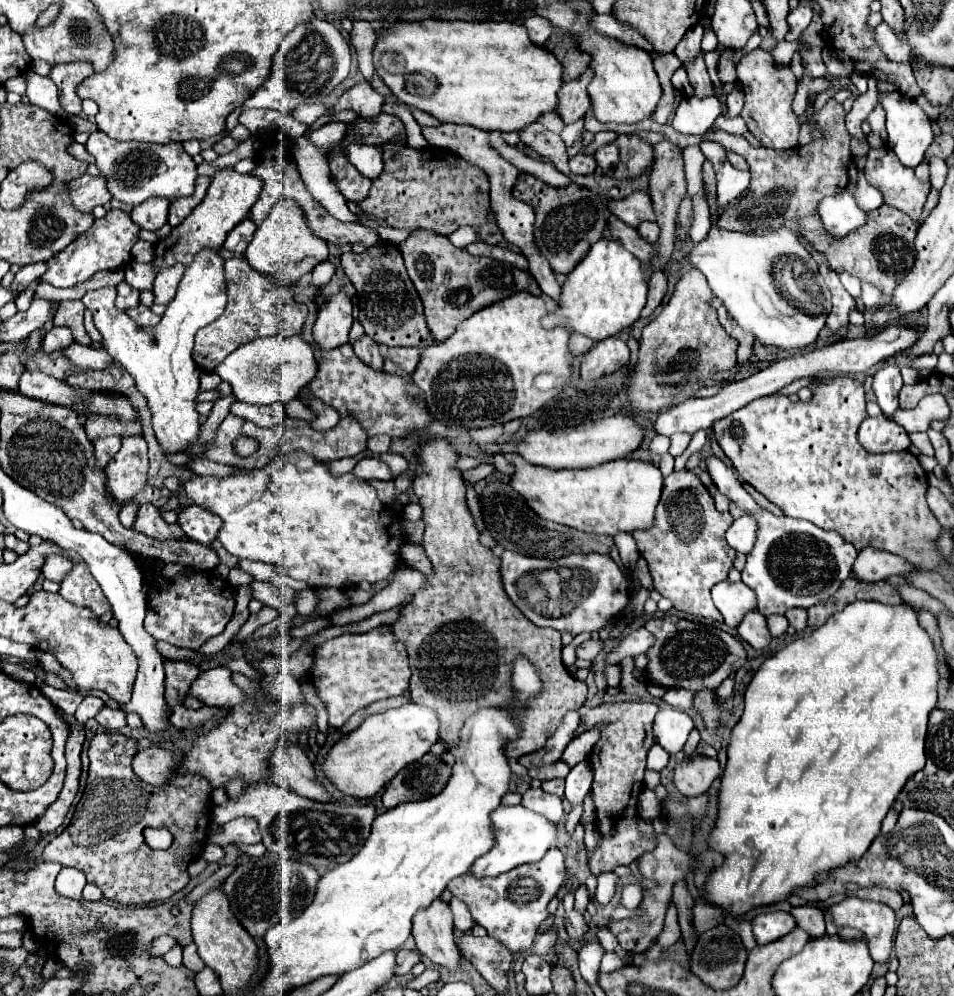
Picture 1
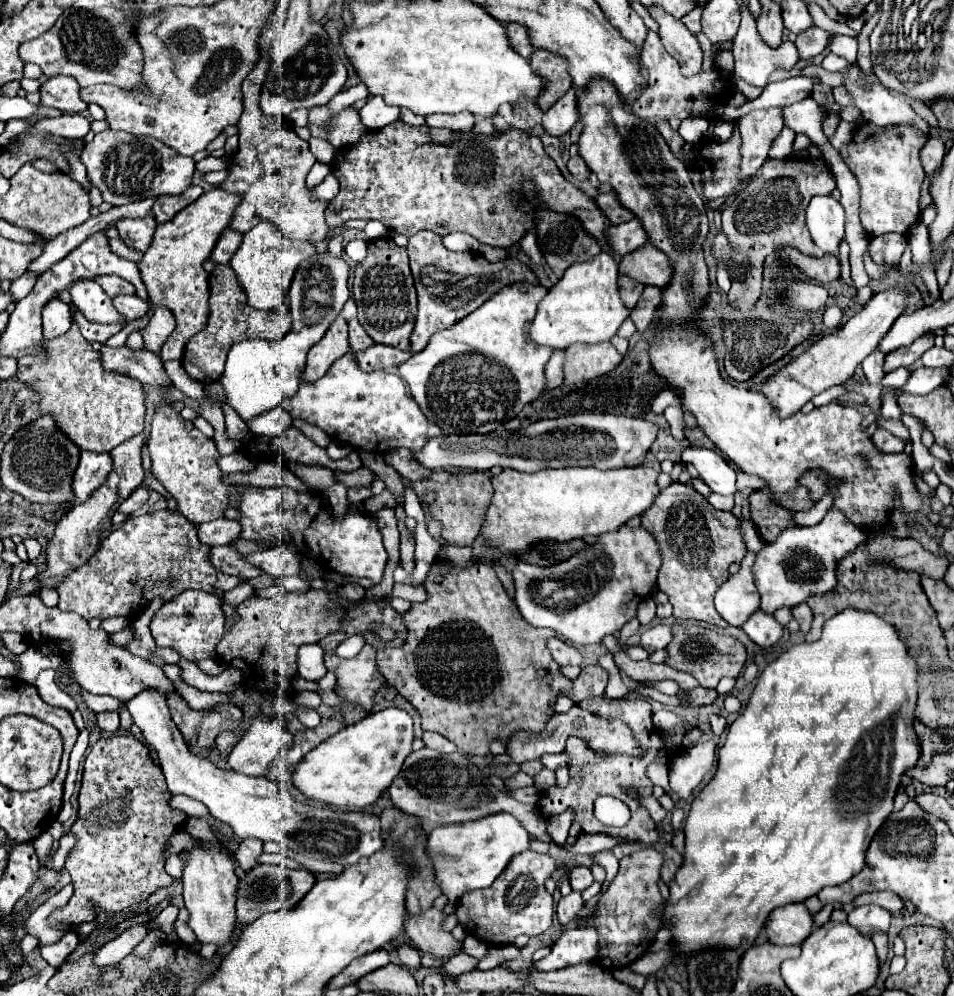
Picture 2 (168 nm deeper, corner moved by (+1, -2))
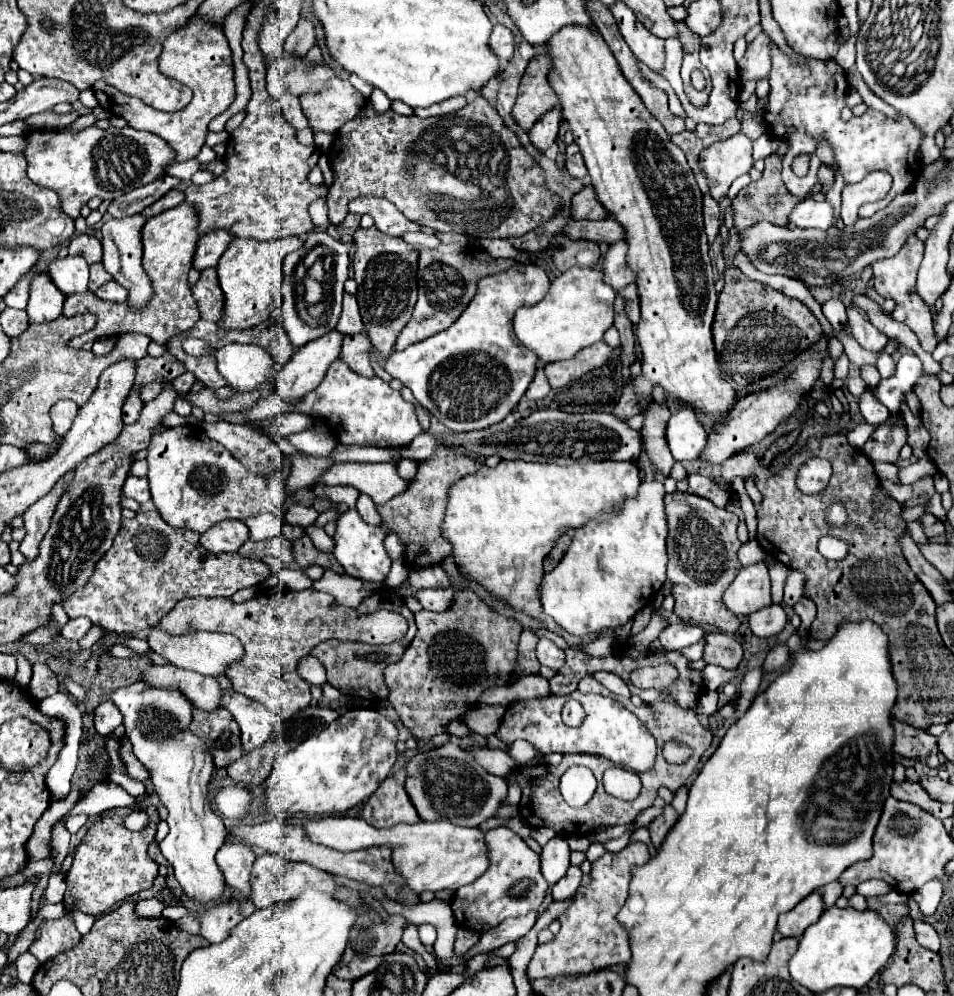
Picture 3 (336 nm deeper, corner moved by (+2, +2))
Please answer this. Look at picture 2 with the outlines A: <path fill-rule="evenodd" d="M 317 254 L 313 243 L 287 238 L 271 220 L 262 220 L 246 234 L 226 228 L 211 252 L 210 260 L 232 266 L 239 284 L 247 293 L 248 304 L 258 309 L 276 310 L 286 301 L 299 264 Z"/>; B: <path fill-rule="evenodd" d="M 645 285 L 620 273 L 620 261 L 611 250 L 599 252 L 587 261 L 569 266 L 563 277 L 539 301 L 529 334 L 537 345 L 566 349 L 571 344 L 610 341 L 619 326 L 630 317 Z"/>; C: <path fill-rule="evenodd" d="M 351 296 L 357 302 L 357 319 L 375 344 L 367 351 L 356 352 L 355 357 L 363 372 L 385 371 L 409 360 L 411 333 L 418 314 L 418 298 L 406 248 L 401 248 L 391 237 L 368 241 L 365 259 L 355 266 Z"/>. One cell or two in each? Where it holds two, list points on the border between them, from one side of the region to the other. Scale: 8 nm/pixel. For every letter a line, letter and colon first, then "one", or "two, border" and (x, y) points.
A: two, border (243, 234), (240, 244), (228, 261), (229, 263)
B: two, border (620, 273), (617, 281), (621, 298), (631, 309)
C: two, border (375, 343), (384, 343), (404, 350), (410, 350)

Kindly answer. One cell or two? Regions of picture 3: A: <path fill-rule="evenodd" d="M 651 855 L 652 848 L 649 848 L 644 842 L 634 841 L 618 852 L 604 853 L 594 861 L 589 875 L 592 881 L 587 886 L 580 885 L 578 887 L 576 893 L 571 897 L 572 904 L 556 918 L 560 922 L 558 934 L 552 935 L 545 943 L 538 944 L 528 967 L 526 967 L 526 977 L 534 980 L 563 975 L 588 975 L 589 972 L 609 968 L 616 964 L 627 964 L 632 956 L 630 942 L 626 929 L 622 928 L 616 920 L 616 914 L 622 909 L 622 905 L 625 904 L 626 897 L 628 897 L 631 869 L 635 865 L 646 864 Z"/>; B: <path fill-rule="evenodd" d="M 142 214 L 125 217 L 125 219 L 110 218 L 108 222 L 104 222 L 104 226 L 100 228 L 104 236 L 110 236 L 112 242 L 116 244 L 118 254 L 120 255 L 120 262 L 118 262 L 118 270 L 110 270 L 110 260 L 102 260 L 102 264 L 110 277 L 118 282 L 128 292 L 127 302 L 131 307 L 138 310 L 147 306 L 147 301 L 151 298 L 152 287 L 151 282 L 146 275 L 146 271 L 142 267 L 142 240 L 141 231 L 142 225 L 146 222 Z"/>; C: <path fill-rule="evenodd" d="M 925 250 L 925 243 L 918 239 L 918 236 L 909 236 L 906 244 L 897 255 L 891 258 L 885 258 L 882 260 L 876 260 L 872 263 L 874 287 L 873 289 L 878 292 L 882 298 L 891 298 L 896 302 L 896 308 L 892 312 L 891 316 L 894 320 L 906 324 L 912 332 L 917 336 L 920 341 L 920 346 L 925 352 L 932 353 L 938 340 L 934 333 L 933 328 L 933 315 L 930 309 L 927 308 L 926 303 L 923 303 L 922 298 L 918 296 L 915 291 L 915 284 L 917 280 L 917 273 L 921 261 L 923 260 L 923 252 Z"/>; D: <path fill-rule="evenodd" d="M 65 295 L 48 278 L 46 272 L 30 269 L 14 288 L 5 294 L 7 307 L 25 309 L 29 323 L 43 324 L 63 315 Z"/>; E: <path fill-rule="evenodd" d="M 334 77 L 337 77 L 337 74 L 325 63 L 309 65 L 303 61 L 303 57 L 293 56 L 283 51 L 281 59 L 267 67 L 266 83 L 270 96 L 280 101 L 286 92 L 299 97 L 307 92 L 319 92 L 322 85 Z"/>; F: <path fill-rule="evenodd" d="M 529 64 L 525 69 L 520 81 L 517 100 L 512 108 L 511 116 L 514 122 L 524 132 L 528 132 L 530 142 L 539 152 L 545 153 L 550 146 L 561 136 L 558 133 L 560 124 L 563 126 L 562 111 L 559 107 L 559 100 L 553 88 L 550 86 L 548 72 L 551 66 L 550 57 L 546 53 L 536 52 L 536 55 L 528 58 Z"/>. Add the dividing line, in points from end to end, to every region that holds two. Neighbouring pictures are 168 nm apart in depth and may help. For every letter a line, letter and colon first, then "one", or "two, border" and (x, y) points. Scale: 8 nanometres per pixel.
A: one
B: one
C: one
D: two, border (36, 272), (29, 279), (28, 298), (25, 309)
E: one
F: two, border (558, 107), (553, 107), (547, 111), (528, 132)

